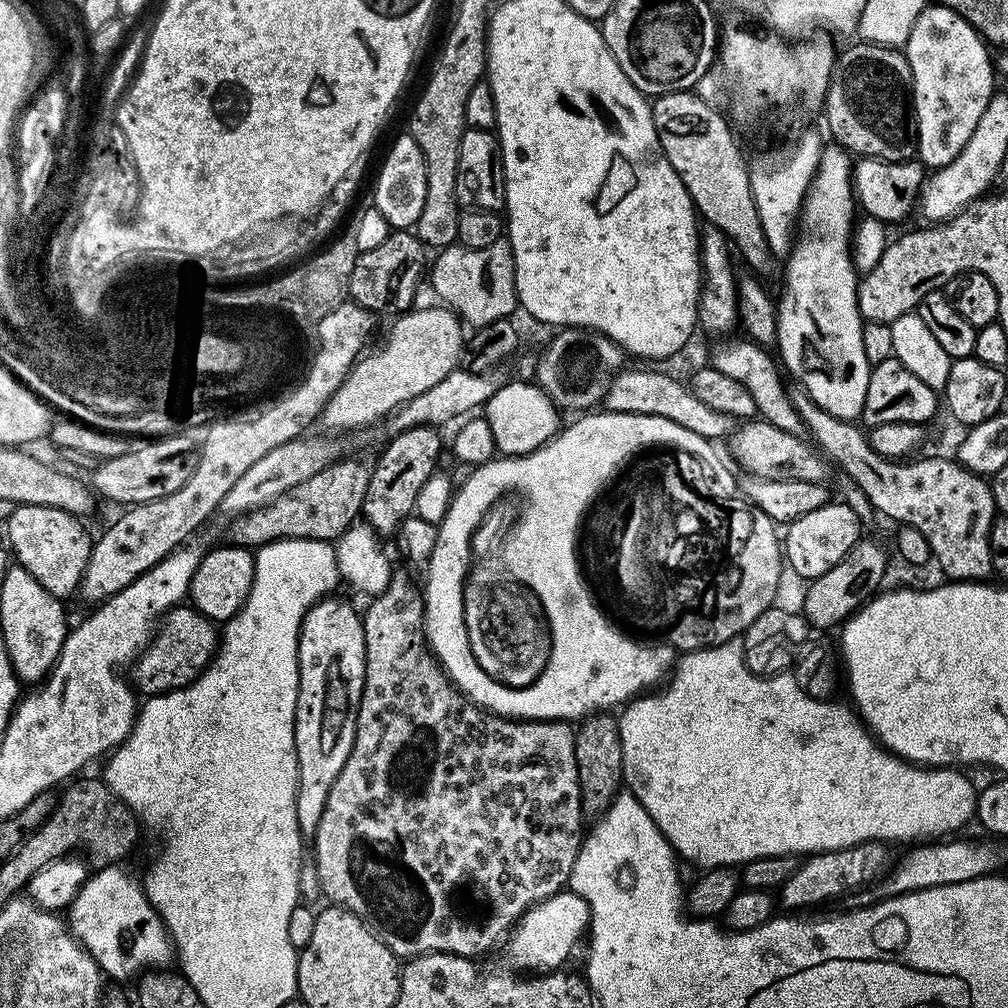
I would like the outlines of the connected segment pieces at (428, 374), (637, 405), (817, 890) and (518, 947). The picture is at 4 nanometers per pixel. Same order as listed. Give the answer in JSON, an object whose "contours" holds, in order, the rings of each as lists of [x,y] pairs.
{"contours":[[[[443,307],[420,308],[417,312],[405,311],[395,317],[396,325],[388,332],[388,337],[369,356],[361,355],[352,365],[348,375],[322,409],[322,419],[328,428],[364,428],[375,420],[383,421],[402,407],[410,398],[438,386],[442,378],[457,371],[462,353],[466,348],[465,329],[455,312]]],[[[640,366],[644,368],[625,367],[613,379],[604,398],[603,407],[609,412],[621,412],[622,414],[646,414],[647,416],[657,416],[658,418],[666,418],[670,422],[678,422],[678,426],[686,426],[688,430],[694,430],[694,434],[698,434],[702,438],[719,442],[720,439],[727,437],[734,428],[734,417],[730,414],[722,414],[718,410],[710,410],[710,406],[706,406],[706,402],[702,402],[693,394],[691,387],[687,383],[684,384],[680,380],[675,380],[672,376],[667,376],[664,372],[651,372],[651,367]]],[[[871,840],[870,842],[855,844],[849,848],[839,848],[833,852],[818,852],[809,855],[807,859],[800,863],[798,870],[794,870],[794,874],[790,874],[790,878],[786,878],[786,882],[780,885],[778,889],[779,903],[783,907],[784,904],[788,907],[785,909],[800,910],[796,908],[812,908],[815,904],[828,904],[831,900],[843,901],[844,897],[849,896],[850,893],[858,892],[861,888],[875,884],[881,876],[885,876],[891,870],[894,857],[892,857],[892,852],[888,848],[891,847],[883,840]]],[[[561,890],[555,892],[553,896],[550,898],[546,898],[540,904],[535,904],[533,908],[530,909],[529,912],[520,918],[520,923],[516,925],[515,928],[512,929],[507,941],[506,941],[506,949],[508,948],[508,956],[512,959],[511,967],[516,970],[524,970],[520,968],[532,968],[528,970],[556,970],[559,969],[561,966],[564,966],[564,963],[568,960],[568,955],[571,954],[572,951],[576,948],[576,943],[580,940],[580,935],[587,933],[590,928],[590,907],[587,901],[583,899],[579,894],[571,890]]]]}

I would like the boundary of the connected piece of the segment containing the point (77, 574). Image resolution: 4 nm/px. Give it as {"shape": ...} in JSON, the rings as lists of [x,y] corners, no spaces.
{"shape":[[[17,504],[8,516],[8,544],[16,555],[15,563],[24,568],[50,594],[67,598],[80,586],[88,559],[91,556],[93,537],[83,528],[81,521],[50,506]]]}

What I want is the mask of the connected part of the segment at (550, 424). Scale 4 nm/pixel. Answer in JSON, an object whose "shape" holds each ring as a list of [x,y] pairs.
{"shape":[[[516,380],[513,384],[501,383],[500,389],[491,396],[482,409],[482,416],[488,420],[496,443],[495,451],[504,456],[526,456],[548,443],[561,427],[559,415],[561,416],[561,413],[556,405],[540,389],[539,384],[535,382],[527,384],[524,380]]]}

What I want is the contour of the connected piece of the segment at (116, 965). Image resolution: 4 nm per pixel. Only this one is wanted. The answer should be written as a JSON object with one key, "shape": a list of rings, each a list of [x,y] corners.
{"shape":[[[104,866],[93,871],[66,908],[66,923],[72,935],[112,982],[136,978],[149,970],[167,969],[174,960],[171,947],[160,948],[162,921],[144,892],[143,883],[122,869]]]}

